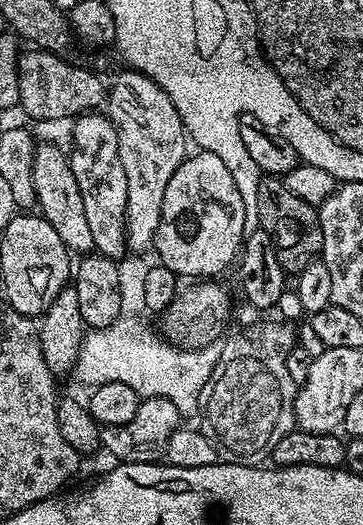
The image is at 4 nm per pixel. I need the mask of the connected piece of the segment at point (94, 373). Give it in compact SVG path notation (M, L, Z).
M121 318L116 321L115 324L110 328L97 328L95 330L89 331L85 335L83 343L80 345L80 352L76 355L76 367L74 369L74 376L77 376L84 384L90 384L89 386L97 386L99 384L104 384L108 382L118 382L125 383L126 386L130 386L140 394L141 397L147 398L149 396L157 396L158 398L166 398L170 402L174 402L174 406L181 412L181 414L188 414L188 412L195 413L200 406L200 395L202 390L206 386L206 382L210 378L210 374L214 370L214 366L218 362L220 357L220 344L214 342L214 344L208 344L205 348L171 348L170 345L164 344L160 345L160 340L156 336L152 336L151 332L143 328L136 320L127 320L127 318Z

